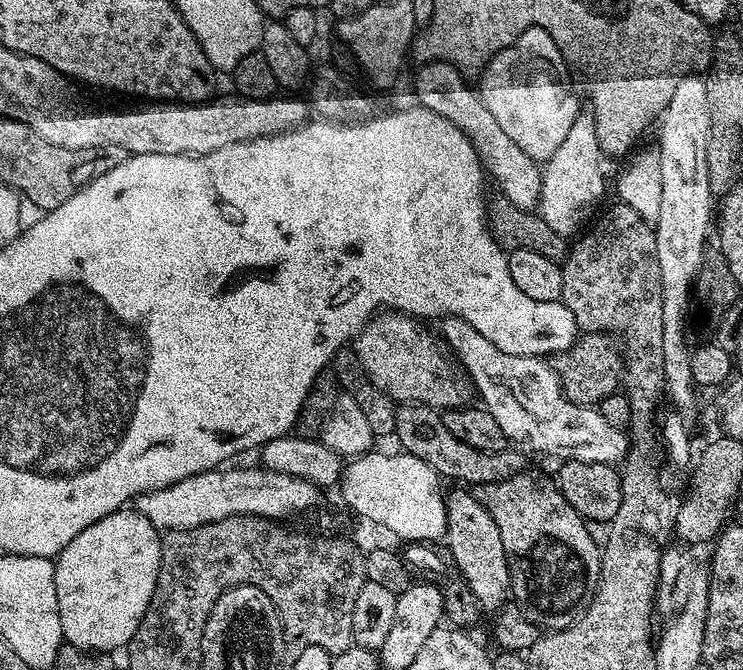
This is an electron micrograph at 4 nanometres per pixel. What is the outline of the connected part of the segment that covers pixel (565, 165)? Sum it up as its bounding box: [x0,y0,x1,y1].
[538,109,606,238]

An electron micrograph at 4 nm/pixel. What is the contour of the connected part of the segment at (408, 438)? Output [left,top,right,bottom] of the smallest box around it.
[395,402,502,486]

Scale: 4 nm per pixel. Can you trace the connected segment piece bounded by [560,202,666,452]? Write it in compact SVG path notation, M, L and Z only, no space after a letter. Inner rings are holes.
M616 202L612 209L581 238L569 247L562 261L560 300L572 315L572 323L581 333L609 333L622 341L623 367L626 369L626 395L631 408L631 431L636 431L634 448L648 452L652 448L652 411L656 399L665 395L662 348L662 279L658 268L653 225L639 216L630 205Z

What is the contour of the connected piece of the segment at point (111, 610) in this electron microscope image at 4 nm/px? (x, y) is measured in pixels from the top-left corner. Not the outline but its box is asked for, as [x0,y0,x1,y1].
[54,510,162,654]

